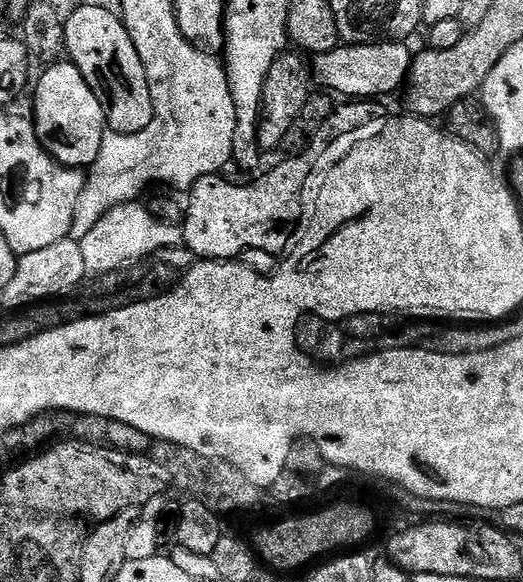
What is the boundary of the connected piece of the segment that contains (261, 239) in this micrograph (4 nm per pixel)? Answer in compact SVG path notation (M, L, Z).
M292 156L279 159L271 172L264 173L251 184L233 184L222 174L200 178L200 182L196 182L188 193L190 205L189 202L185 205L184 219L180 224L185 247L190 247L202 260L227 262L241 257L249 248L273 254L285 253L292 240L276 230L278 222L282 224L286 214L286 198L280 202L280 192L286 184L290 184L296 168L300 168L289 162L292 162Z

